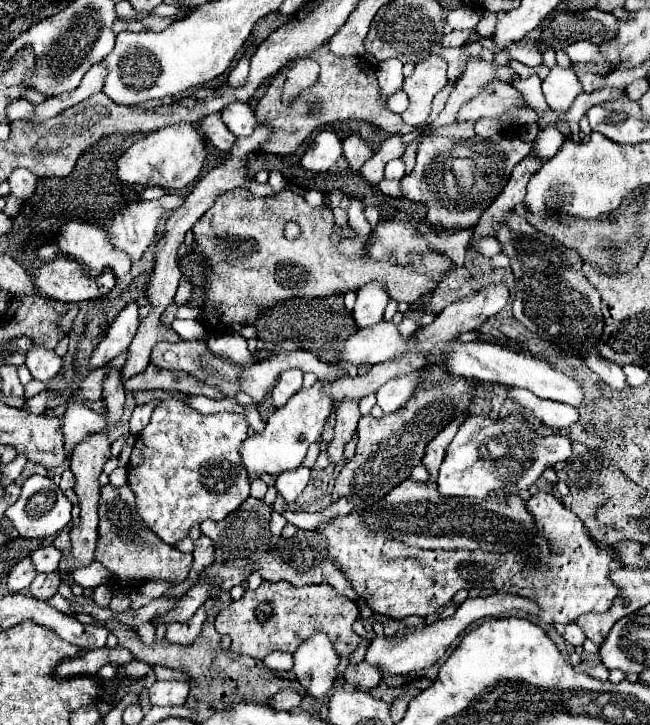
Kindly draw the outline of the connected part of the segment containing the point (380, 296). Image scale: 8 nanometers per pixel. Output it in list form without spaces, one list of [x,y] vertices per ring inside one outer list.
[[[371,281],[357,291],[357,301],[353,309],[353,319],[359,327],[371,327],[383,319],[389,293],[379,281]]]

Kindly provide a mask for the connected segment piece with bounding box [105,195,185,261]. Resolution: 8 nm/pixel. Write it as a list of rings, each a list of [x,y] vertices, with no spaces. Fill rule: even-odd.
[[[163,195],[161,199],[153,199],[153,201],[135,201],[135,203],[129,203],[125,207],[121,207],[113,217],[111,217],[111,225],[105,227],[105,233],[111,241],[111,245],[123,253],[129,255],[131,261],[139,261],[139,257],[147,251],[149,245],[155,243],[155,235],[157,235],[157,225],[159,225],[159,219],[165,215],[165,211],[171,211],[171,209],[177,209],[183,205],[183,197],[177,197],[177,195]]]

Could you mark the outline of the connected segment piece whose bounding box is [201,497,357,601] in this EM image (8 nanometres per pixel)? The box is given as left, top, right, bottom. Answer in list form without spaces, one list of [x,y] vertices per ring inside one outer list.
[[[249,497],[235,513],[231,513],[225,521],[201,523],[201,533],[213,541],[215,549],[215,563],[227,563],[231,567],[253,567],[255,573],[263,577],[263,581],[289,581],[297,587],[301,585],[315,585],[315,583],[329,583],[339,595],[345,595],[355,601],[357,593],[351,587],[349,579],[329,561],[323,545],[325,539],[315,531],[297,531],[291,539],[275,539],[269,531],[269,520],[273,508],[265,501]]]

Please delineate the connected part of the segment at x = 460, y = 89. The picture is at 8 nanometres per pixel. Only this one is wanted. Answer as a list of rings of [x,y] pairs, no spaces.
[[[507,51],[497,53],[497,57],[495,57],[493,63],[489,63],[489,61],[471,61],[471,63],[467,65],[463,77],[459,79],[455,91],[451,93],[445,109],[439,113],[439,117],[437,117],[433,123],[425,125],[423,129],[425,129],[425,131],[433,131],[433,129],[437,129],[437,127],[441,127],[441,125],[455,123],[455,117],[457,117],[459,107],[461,107],[467,99],[475,97],[475,93],[481,91],[481,85],[487,85],[487,81],[491,81],[491,79],[497,77],[497,75],[495,75],[495,67],[497,67],[497,65],[507,65],[509,61],[511,61],[511,55],[509,55]]]

